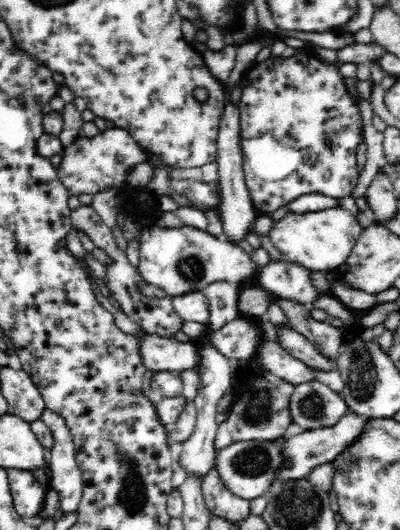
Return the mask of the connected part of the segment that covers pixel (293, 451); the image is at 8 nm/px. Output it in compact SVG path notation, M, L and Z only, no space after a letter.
M349 412L332 426L304 431L299 435L293 436L284 444L284 459L286 459L286 464L280 470L280 474L276 478L277 482L307 478L316 466L334 461L340 452L344 452L350 444L354 444L358 440L358 436L364 432L364 428L366 428L369 420L370 418L366 415Z

